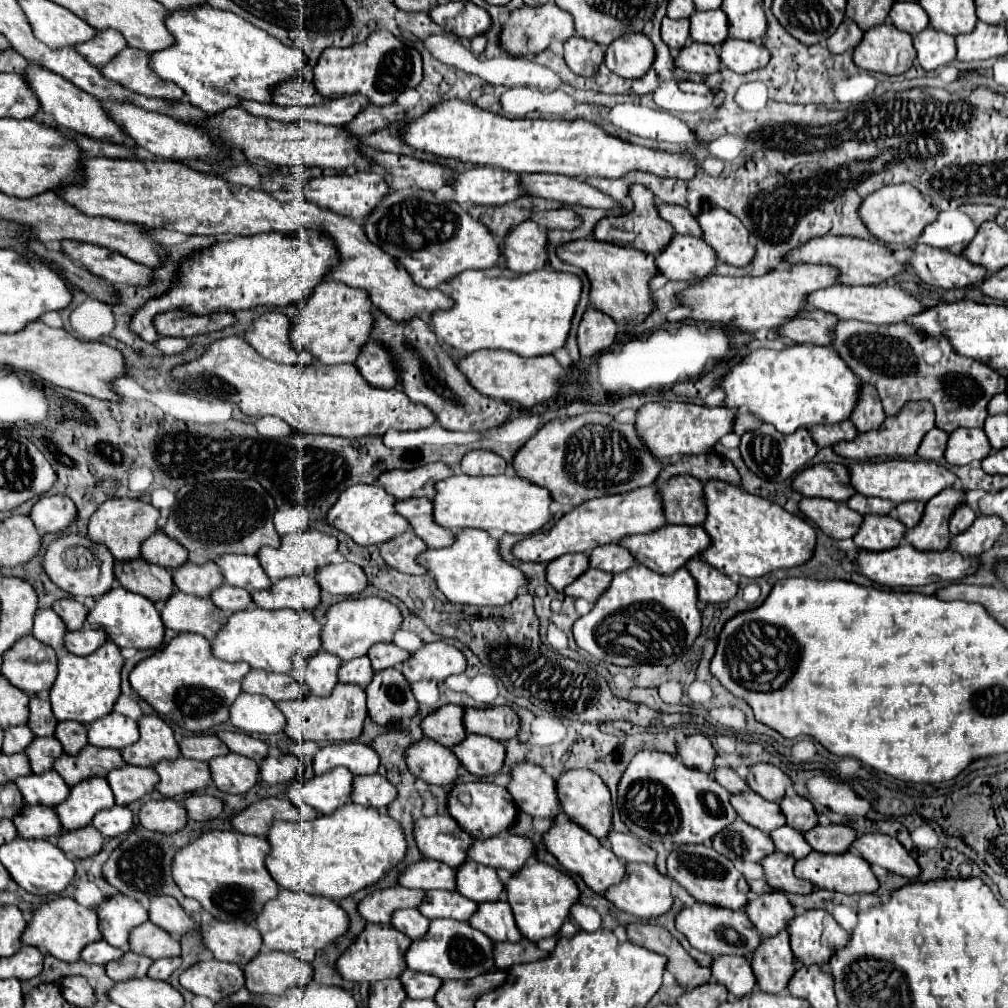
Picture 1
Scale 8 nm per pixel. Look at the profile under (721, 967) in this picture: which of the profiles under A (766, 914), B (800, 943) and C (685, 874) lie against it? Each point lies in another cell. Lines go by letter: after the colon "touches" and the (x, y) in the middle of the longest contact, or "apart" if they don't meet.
A: apart
B: apart
C: apart

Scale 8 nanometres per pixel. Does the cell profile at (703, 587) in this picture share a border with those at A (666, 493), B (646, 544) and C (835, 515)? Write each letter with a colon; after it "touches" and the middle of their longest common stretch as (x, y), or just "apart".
A: apart
B: touches (688, 559)
C: apart

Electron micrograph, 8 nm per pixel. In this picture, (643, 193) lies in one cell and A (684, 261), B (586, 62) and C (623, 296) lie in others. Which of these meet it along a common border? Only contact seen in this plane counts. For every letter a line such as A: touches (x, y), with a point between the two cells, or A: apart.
A: touches (665, 246)
B: apart
C: touches (622, 245)

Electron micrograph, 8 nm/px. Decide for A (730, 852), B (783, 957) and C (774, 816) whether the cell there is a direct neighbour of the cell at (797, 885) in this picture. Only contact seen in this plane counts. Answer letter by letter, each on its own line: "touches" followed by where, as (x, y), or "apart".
A: touches (766, 855)
B: apart
C: apart

